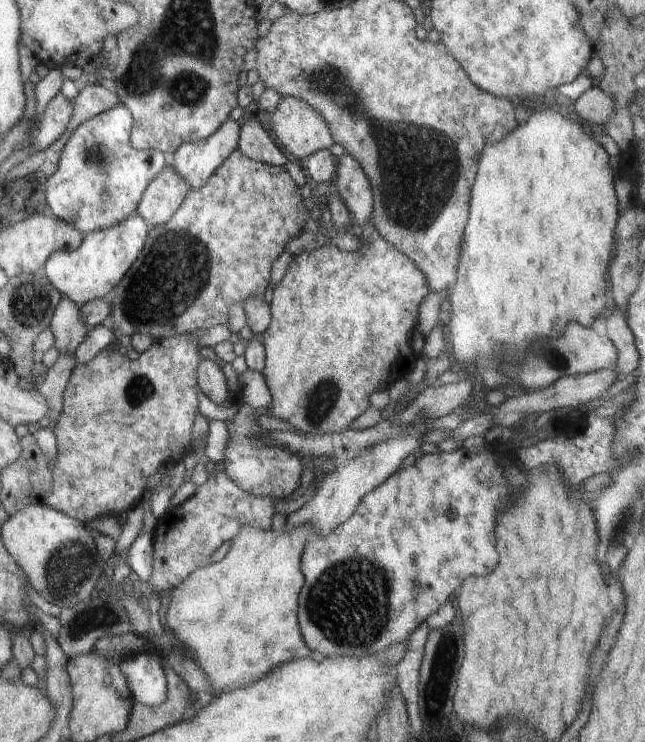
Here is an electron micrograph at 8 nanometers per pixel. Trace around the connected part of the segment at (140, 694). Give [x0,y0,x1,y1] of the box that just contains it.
[120,654,168,711]

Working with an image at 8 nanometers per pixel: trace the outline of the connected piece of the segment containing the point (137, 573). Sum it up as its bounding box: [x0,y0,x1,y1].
[124,531,154,582]

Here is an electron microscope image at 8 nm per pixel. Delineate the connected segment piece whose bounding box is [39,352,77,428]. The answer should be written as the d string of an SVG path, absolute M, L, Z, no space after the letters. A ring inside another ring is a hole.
M60 353L41 383L39 394L46 400L50 427L53 428L60 418L64 403L64 392L68 385L72 370L76 366L75 354Z

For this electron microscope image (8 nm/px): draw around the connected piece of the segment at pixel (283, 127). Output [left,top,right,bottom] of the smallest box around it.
[270,96,333,162]

